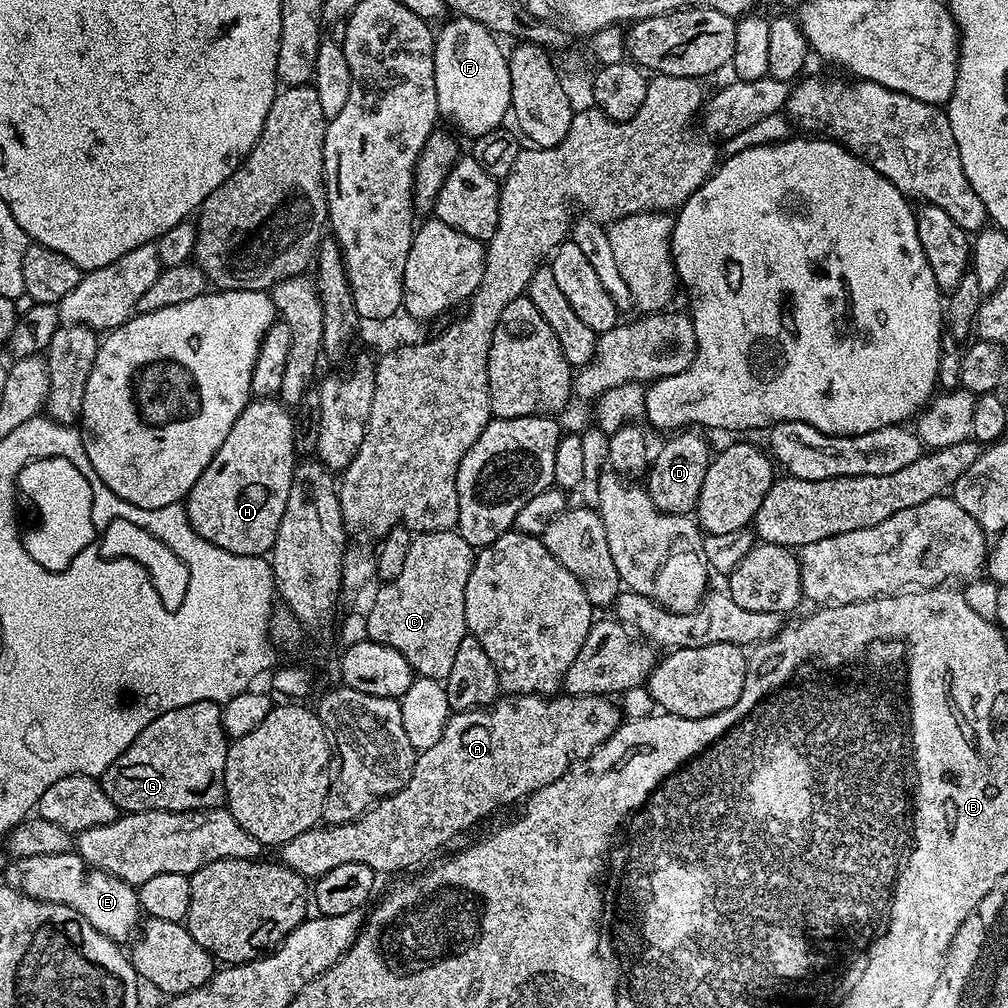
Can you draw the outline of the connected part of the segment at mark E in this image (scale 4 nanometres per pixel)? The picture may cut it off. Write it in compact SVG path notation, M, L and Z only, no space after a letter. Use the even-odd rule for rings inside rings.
M75 851L62 854L34 854L13 859L7 870L2 873L2 880L23 896L78 910L78 914L82 914L82 918L86 918L86 922L90 922L94 930L117 942L125 942L124 940L128 939L131 941L142 920L137 889L108 872L89 868L87 862Z

